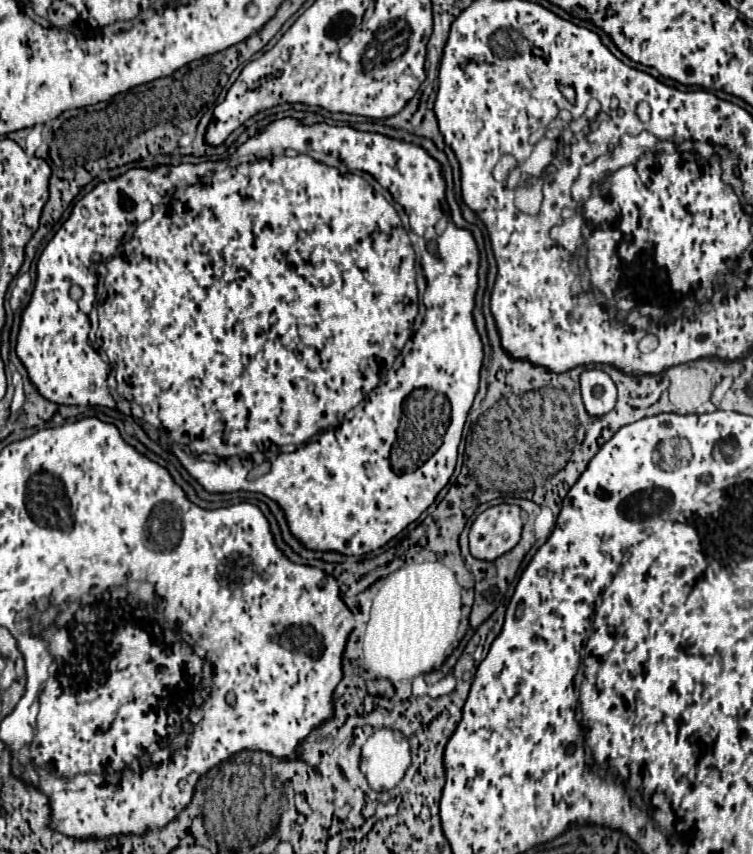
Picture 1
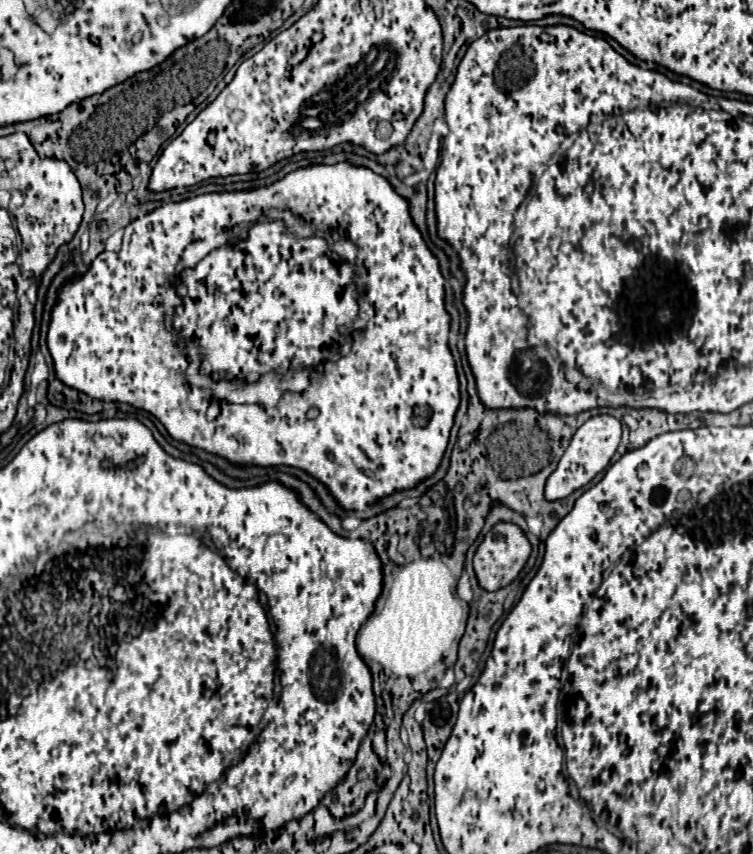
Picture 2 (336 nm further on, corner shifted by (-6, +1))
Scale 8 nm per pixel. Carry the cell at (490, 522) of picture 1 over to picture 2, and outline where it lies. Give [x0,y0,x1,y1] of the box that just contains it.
[474,521,532,591]

